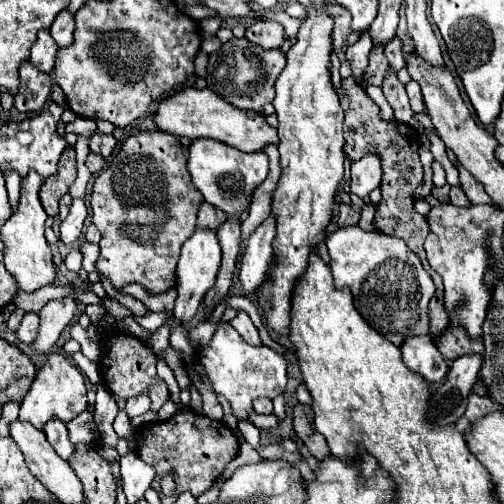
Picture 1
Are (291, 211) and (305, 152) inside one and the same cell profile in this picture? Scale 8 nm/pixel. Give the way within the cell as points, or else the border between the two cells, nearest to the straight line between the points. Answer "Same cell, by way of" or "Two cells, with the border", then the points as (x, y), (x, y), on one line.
Same cell, by way of (299, 168)

